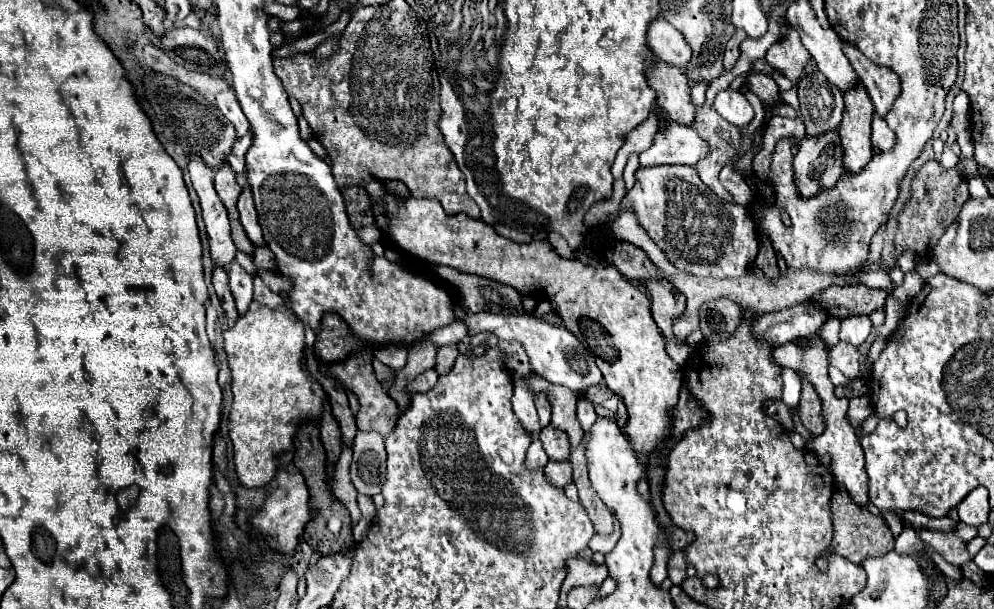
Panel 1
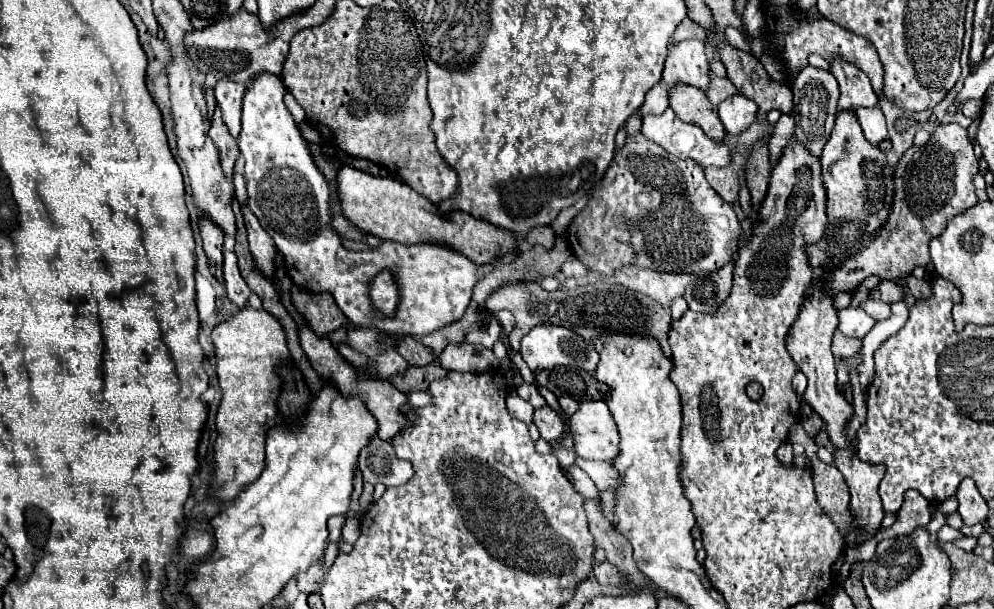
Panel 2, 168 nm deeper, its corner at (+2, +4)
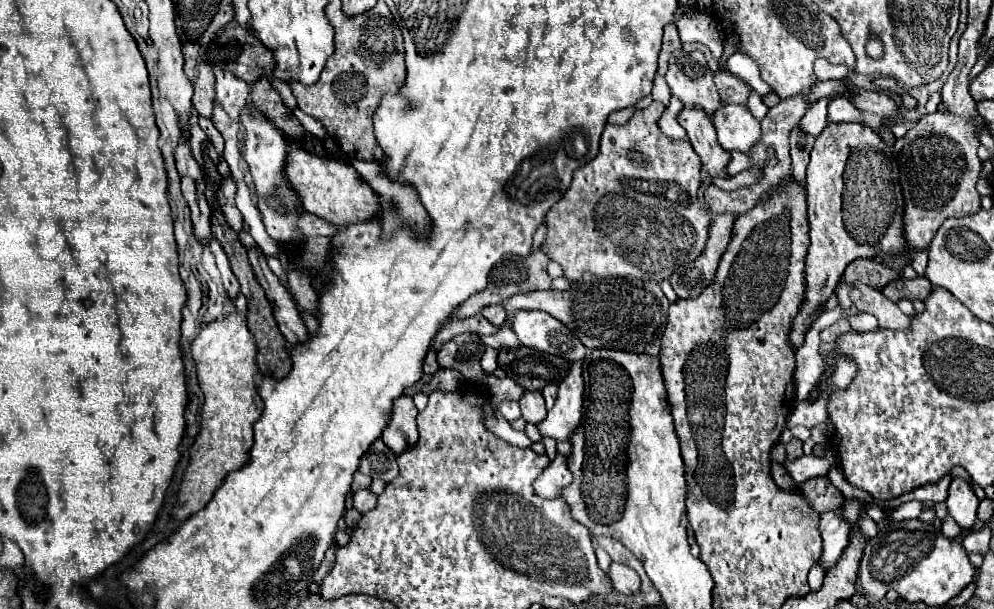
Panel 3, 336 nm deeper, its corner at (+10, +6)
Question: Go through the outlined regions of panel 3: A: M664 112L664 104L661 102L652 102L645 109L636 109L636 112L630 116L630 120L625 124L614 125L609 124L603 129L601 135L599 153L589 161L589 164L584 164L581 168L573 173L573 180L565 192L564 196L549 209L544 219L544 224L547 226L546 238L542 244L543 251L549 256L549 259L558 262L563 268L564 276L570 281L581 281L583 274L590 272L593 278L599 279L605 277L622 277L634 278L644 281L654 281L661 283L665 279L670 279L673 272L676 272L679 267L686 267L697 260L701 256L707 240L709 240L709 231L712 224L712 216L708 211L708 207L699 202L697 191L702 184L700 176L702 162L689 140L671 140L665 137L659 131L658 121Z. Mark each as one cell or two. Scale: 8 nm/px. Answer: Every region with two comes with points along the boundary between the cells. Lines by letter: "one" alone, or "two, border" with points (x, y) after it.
A: one

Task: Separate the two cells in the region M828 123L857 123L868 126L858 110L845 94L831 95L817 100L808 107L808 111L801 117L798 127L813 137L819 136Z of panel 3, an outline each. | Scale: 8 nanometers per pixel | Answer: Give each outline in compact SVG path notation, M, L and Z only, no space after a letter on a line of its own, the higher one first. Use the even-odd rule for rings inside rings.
M845 94L838 95L830 101L828 107L828 123L857 123L868 126L862 117L861 110L858 110Z
M838 95L826 96L808 107L808 111L805 112L805 115L801 117L801 121L798 122L800 130L808 132L813 137L819 136L828 124L828 107L830 101L837 97Z

